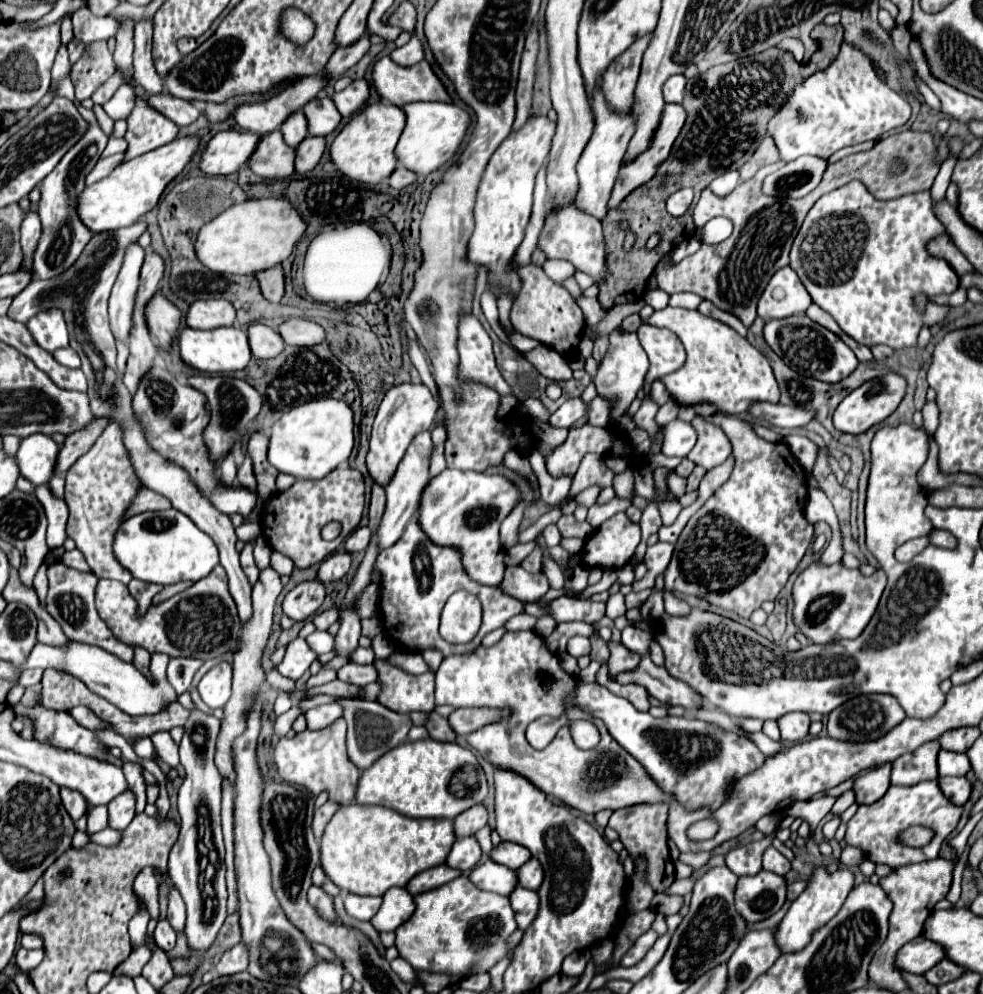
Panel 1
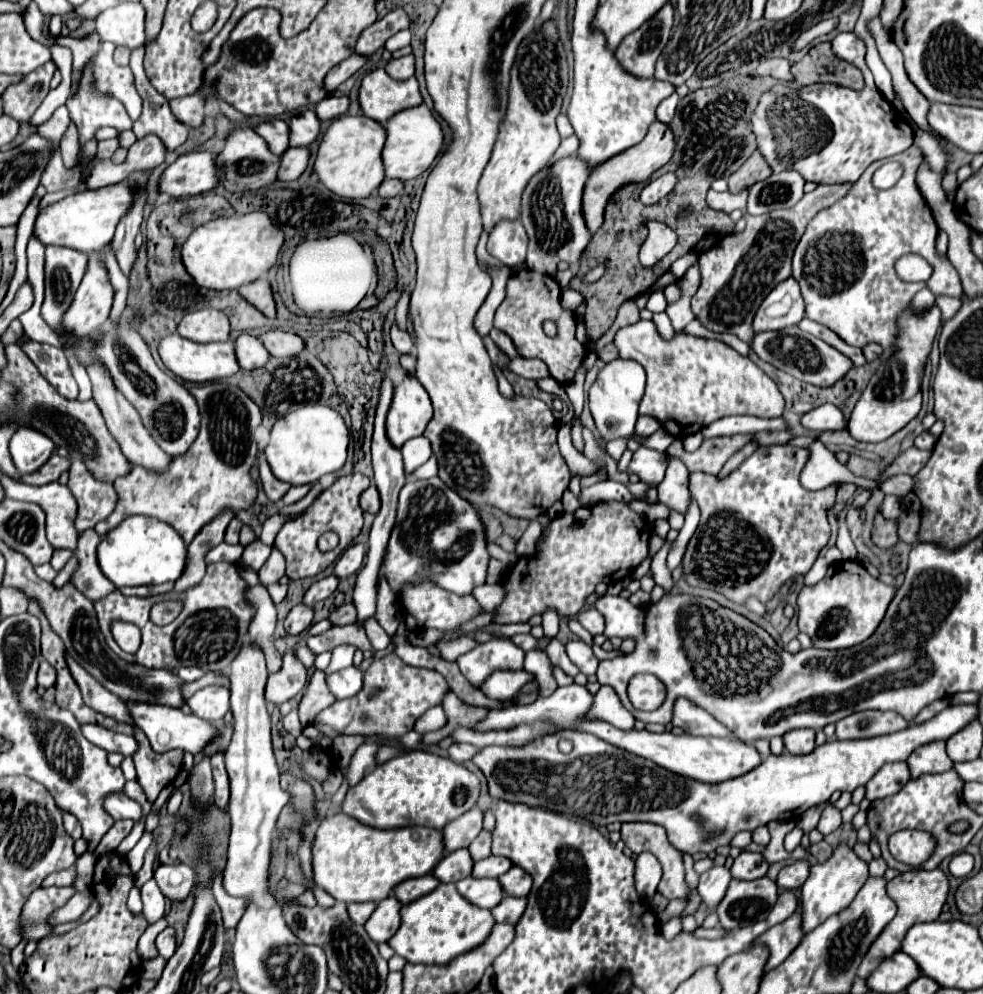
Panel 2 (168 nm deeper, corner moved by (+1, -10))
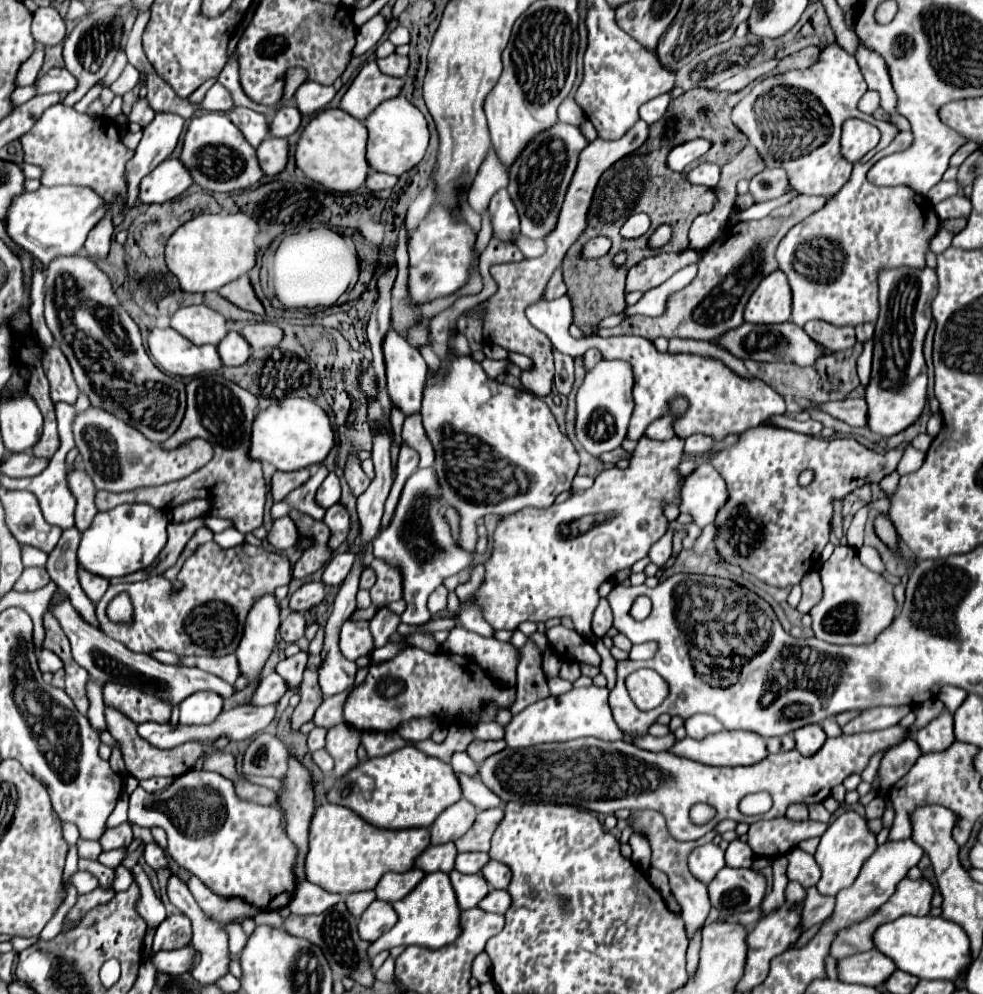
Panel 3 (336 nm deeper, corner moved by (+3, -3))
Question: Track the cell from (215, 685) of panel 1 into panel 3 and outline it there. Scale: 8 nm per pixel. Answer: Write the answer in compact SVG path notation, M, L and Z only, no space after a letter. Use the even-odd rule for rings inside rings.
M201 691L193 693L179 703L181 725L209 725L223 709L223 699L217 693Z

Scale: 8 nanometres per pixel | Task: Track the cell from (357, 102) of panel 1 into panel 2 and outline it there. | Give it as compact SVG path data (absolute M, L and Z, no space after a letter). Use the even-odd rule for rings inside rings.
M329 96L323 98L317 106L315 106L315 114L323 120L323 122L331 122L343 114L347 114L349 110L349 96Z

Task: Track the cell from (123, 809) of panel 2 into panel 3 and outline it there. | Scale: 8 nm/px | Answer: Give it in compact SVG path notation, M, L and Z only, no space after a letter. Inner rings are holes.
M189 771L177 777L163 793L147 793L143 787L137 787L129 799L129 819L147 829L165 829L169 841L167 853L173 857L173 861L189 873L197 875L219 897L237 897L261 911L277 911L287 907L295 893L297 847L287 837L281 811L271 805L239 799L235 795L233 783L219 773Z

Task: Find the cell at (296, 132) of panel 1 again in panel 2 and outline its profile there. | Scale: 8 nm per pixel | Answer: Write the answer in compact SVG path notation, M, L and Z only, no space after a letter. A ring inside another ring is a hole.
M273 118L273 120L259 124L255 132L267 140L271 152L277 156L283 156L285 150L289 148L289 126L281 118Z

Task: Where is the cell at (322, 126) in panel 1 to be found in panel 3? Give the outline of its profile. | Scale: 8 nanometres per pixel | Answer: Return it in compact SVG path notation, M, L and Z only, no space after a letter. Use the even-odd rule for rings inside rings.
M287 105L275 113L275 117L269 123L269 131L273 137L289 137L299 129L299 125L301 125L301 113L295 107Z

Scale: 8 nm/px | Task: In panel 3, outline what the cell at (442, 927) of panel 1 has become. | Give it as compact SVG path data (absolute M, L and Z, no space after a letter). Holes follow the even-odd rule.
M441 871L427 873L425 879L405 899L399 899L397 903L393 903L393 909L397 911L399 921L389 933L385 933L383 937L379 937L375 943L369 945L369 959L397 945L423 945L429 949L439 949L443 945L453 943L461 933L461 927L459 927L461 911L447 873L441 873Z

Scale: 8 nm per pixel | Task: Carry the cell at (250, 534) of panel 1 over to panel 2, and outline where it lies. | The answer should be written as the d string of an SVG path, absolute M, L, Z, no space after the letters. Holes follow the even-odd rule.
M233 518L231 524L227 526L225 542L227 542L227 544L239 544L239 530L241 530L241 522L239 522L237 518Z

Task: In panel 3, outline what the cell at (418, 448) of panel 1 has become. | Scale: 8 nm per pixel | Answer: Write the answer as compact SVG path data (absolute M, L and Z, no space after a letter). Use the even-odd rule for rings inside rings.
M421 413L417 415L409 415L405 419L405 425L403 425L403 441L407 445L411 445L413 449L419 451L421 455L421 463L419 467L431 467L433 461L435 461L435 455L433 455L433 447L425 435L425 429L421 425Z

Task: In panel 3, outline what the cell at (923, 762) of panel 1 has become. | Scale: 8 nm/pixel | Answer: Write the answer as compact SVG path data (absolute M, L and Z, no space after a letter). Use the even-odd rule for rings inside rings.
M945 709L925 729L921 729L915 739L917 739L917 743L919 743L923 753L945 751L955 741L955 735L953 735L953 713Z

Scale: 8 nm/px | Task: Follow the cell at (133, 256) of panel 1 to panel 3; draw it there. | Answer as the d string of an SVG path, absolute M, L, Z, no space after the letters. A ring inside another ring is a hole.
M157 113L155 119L143 129L143 139L135 149L135 157L127 163L127 199L129 207L137 205L137 187L145 175L149 175L159 163L169 159L177 139L183 131L185 119L173 113Z

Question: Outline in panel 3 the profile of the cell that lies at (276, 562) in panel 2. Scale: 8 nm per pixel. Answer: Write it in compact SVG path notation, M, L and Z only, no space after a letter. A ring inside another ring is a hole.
M289 515L275 519L267 539L269 539L269 545L273 545L275 551L291 549L299 539L299 533L297 533L297 527L295 527L293 519Z

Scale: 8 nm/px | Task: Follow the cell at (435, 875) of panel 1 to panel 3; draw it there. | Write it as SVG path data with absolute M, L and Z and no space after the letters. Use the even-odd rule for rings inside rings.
M409 869L405 873L385 873L375 887L377 899L387 903L403 899L409 891L413 891L413 887L423 879L423 875L425 873L419 869Z

